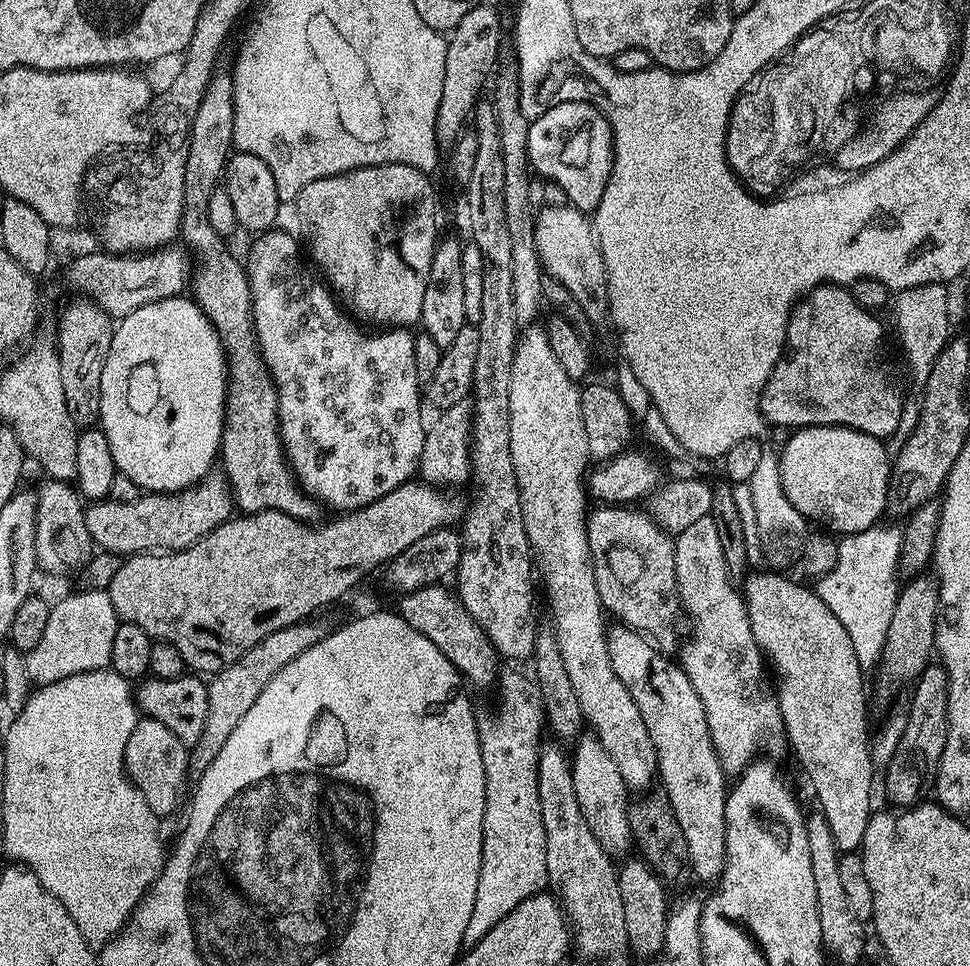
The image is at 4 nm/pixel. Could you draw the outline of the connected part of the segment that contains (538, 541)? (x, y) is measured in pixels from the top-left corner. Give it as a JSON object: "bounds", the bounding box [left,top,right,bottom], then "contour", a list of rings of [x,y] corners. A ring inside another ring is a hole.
{"bounds":[508,326,657,790],"contour":[[[528,326],[521,331],[519,340],[516,341],[516,353],[514,354],[514,366],[510,370],[510,394],[508,395],[508,421],[510,422],[510,458],[514,466],[514,474],[518,482],[518,491],[520,491],[520,501],[522,502],[522,518],[526,522],[526,534],[530,546],[534,549],[535,559],[538,561],[538,568],[544,574],[544,584],[548,590],[548,604],[552,607],[552,620],[558,648],[562,654],[562,662],[566,662],[566,672],[570,674],[570,682],[574,685],[574,694],[578,694],[578,702],[582,706],[582,714],[584,715],[587,727],[594,733],[596,739],[602,742],[602,746],[618,766],[618,772],[622,774],[622,778],[627,782],[629,789],[644,788],[640,790],[648,790],[653,787],[654,781],[657,779],[656,770],[656,751],[654,750],[654,742],[650,742],[650,734],[646,730],[646,722],[642,722],[642,714],[638,714],[638,706],[634,706],[634,698],[630,698],[630,690],[626,690],[626,686],[622,686],[622,678],[618,678],[618,674],[614,674],[614,666],[610,662],[610,654],[608,653],[608,632],[604,628],[604,616],[606,617],[606,609],[604,603],[600,601],[598,594],[598,586],[594,578],[594,566],[592,565],[592,555],[590,554],[590,542],[588,541],[588,517],[590,515],[590,496],[586,491],[586,473],[590,468],[590,457],[588,447],[586,446],[586,426],[582,426],[582,406],[580,405],[580,388],[577,381],[570,378],[570,374],[566,374],[566,370],[562,370],[562,366],[558,363],[557,356],[550,346],[550,338],[548,337],[547,327]]]}

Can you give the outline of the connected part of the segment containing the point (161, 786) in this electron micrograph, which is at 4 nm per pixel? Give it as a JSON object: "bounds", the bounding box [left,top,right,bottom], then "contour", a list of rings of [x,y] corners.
{"bounds":[124,718,190,818],"contour":[[[147,718],[137,719],[134,734],[126,742],[124,771],[134,782],[136,789],[146,798],[146,806],[154,810],[157,818],[165,818],[176,808],[180,800],[180,791],[184,788],[184,779],[190,776],[188,770],[186,745],[176,737],[174,730],[166,730],[162,722]]]}

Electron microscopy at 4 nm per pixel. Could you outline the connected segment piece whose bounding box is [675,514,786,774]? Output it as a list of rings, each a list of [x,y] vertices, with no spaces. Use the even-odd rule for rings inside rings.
[[[710,514],[698,518],[675,541],[677,591],[683,611],[688,611],[692,619],[692,637],[685,642],[680,660],[694,690],[698,690],[698,698],[702,698],[720,765],[725,773],[740,774],[759,757],[759,752],[785,751],[780,697],[770,679],[766,657],[754,642],[748,605],[728,575],[715,518]]]

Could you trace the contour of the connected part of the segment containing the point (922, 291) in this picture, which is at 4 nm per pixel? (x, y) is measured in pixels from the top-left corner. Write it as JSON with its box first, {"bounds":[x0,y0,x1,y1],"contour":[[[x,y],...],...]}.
{"bounds":[894,284,952,390],"contour":[[[927,284],[899,289],[894,296],[896,332],[900,335],[901,346],[904,347],[904,356],[908,359],[912,380],[920,390],[926,386],[926,378],[930,378],[930,370],[934,370],[938,354],[942,354],[950,339],[948,327],[951,326],[952,320],[948,317],[948,290],[942,284]]]}

